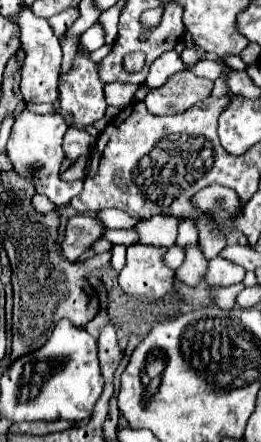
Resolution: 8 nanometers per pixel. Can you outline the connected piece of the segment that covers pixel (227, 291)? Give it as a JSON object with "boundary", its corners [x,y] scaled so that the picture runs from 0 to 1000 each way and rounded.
{"boundary":[[[893,643],[893,647],[870,647],[870,652],[816,652],[816,656],[801,656],[801,665],[839,697],[893,697],[900,674],[931,652],[939,652],[931,643]]]}

